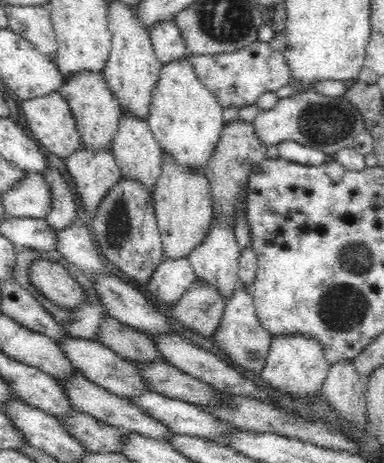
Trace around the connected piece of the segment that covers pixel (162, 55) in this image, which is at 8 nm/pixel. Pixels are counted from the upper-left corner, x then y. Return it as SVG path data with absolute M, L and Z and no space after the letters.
M159 22L148 34L156 59L168 66L171 62L183 60L189 55L186 44L181 38L176 22Z

